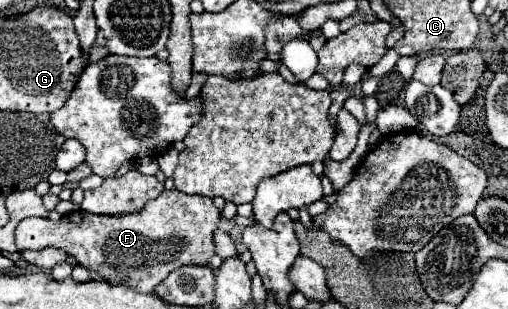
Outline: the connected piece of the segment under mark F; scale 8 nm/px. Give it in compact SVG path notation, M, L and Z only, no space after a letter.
M178 189L172 191L162 191L158 199L146 203L146 207L140 213L130 213L130 215L92 215L82 209L72 211L64 215L60 221L50 221L50 219L24 219L16 227L16 247L19 252L26 249L46 249L46 247L58 247L72 255L82 267L92 269L98 273L102 279L110 283L120 283L128 285L138 293L152 293L158 283L162 283L174 269L182 265L208 265L210 257L214 255L214 241L212 233L218 227L220 221L220 211L212 205L210 197L204 195L188 195Z

